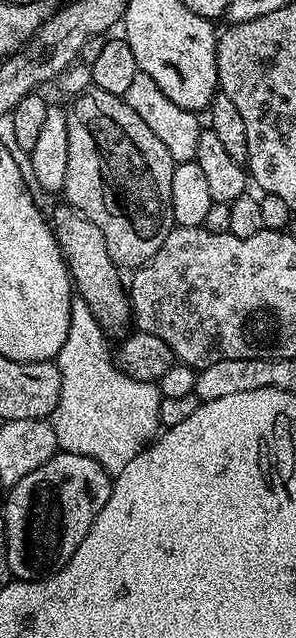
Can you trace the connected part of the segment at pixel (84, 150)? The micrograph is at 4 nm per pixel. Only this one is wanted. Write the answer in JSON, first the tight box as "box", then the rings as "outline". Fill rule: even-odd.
{"box":[62,87,176,270],"outline":[[[92,87],[90,91],[81,93],[67,108],[69,167],[65,170],[65,186],[62,195],[67,196],[66,203],[81,214],[85,214],[85,218],[89,218],[89,222],[97,222],[101,234],[105,234],[105,246],[109,246],[109,258],[113,258],[113,262],[119,265],[120,269],[134,270],[147,264],[149,258],[153,258],[153,254],[157,254],[157,250],[161,250],[161,242],[165,242],[165,238],[169,238],[172,228],[176,227],[173,218],[173,170],[176,162],[169,154],[169,150],[165,150],[165,142],[161,142],[161,138],[157,138],[157,134],[153,134],[153,130],[149,130],[149,126],[145,126],[145,122],[141,122],[141,117],[127,105],[126,99],[122,95],[115,96],[97,87]]]}

